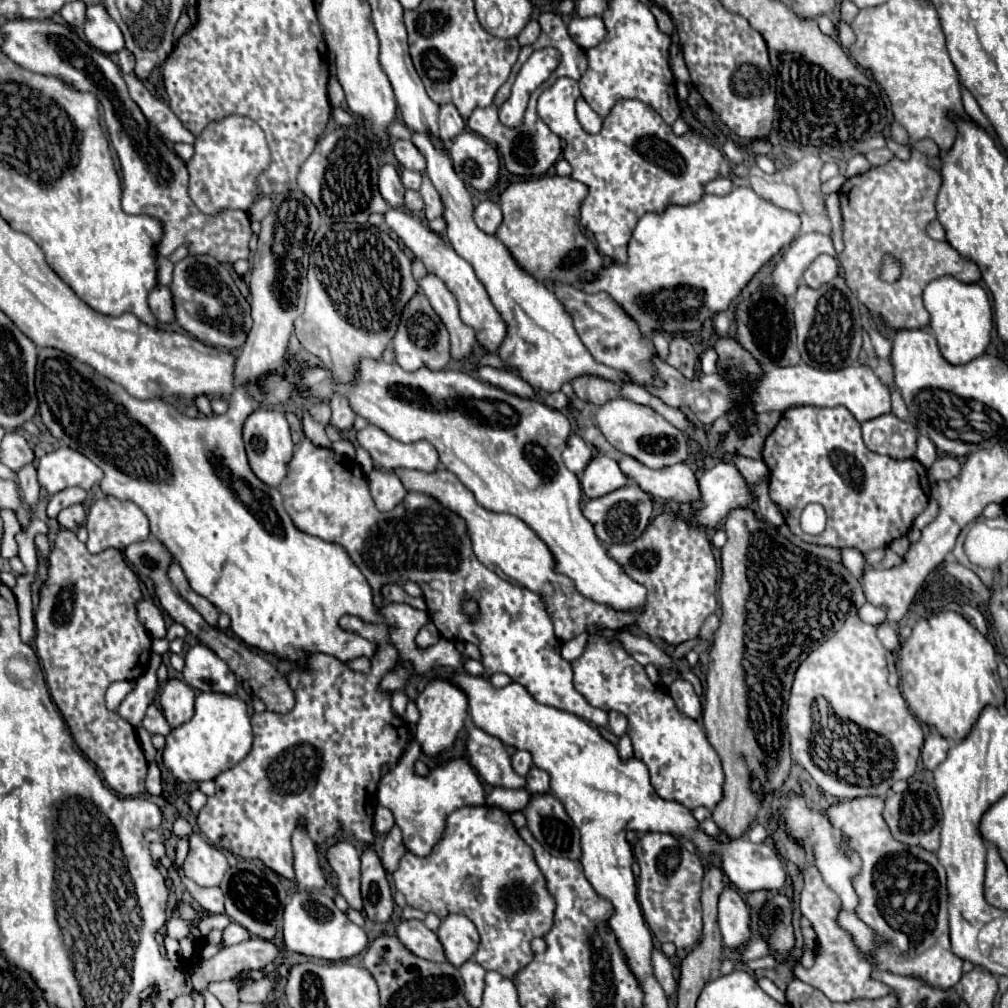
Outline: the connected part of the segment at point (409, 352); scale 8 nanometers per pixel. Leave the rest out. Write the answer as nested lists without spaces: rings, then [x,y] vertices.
[[[416,293],[402,313],[402,319],[394,337],[394,351],[396,351],[396,363],[406,371],[416,371],[422,367],[428,367],[432,371],[442,371],[450,361],[448,331],[422,293]]]

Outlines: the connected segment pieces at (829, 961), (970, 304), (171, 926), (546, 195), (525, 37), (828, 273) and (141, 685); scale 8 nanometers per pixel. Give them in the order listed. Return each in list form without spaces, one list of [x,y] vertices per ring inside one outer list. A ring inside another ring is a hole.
[[[808,855],[808,863],[802,871],[804,875],[804,889],[802,889],[802,899],[800,899],[800,911],[802,915],[808,917],[812,923],[812,929],[816,929],[818,935],[818,949],[816,949],[816,961],[810,969],[802,967],[800,963],[792,965],[794,975],[820,989],[830,1001],[854,1001],[854,999],[880,999],[888,995],[892,989],[884,985],[882,981],[872,979],[872,963],[866,959],[866,955],[856,947],[852,935],[844,931],[838,925],[838,913],[842,909],[840,897],[824,883],[820,871],[814,865],[814,855]]]
[[[954,277],[934,279],[924,289],[924,305],[930,313],[930,327],[940,353],[950,365],[964,365],[986,351],[992,333],[992,305],[988,293],[980,285],[966,285]]]
[[[170,917],[168,919],[166,929],[168,929],[168,937],[172,937],[172,939],[182,939],[182,937],[188,935],[188,923],[186,921],[180,921],[176,917]]]
[[[538,177],[512,183],[500,197],[504,221],[496,237],[510,249],[512,257],[542,283],[576,283],[592,279],[602,267],[596,245],[580,231],[580,205],[588,187],[572,177]],[[578,219],[578,225],[576,225]]]
[[[530,19],[526,23],[526,27],[522,29],[522,33],[518,35],[518,43],[520,45],[532,45],[538,39],[538,35],[540,35],[540,25],[538,25],[538,21]]]
[[[820,255],[816,257],[816,261],[806,269],[804,273],[804,281],[808,287],[818,289],[820,285],[832,281],[832,277],[838,275],[838,261],[830,255]]]
[[[153,653],[148,670],[136,681],[136,689],[134,689],[134,691],[120,703],[120,707],[118,707],[118,715],[120,715],[122,719],[126,719],[132,727],[138,727],[138,725],[142,723],[148,705],[154,703],[154,697],[156,697],[156,693],[158,693],[156,671],[161,662],[162,657]]]

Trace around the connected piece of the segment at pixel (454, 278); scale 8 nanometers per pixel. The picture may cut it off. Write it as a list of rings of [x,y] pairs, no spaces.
[[[388,209],[384,213],[384,221],[388,225],[390,231],[394,231],[400,241],[412,251],[414,257],[418,257],[424,267],[428,271],[432,271],[438,279],[444,281],[444,285],[450,289],[450,293],[456,297],[458,307],[460,307],[460,319],[476,329],[476,339],[478,343],[486,349],[486,351],[496,351],[500,347],[500,343],[504,341],[504,333],[506,333],[506,323],[502,321],[500,313],[496,313],[496,307],[492,305],[484,285],[480,283],[480,279],[476,277],[472,265],[468,261],[464,261],[460,255],[456,255],[456,251],[452,249],[452,245],[448,245],[446,241],[440,239],[440,235],[436,235],[432,229],[428,229],[426,225],[420,223],[418,217],[400,211],[400,209]]]

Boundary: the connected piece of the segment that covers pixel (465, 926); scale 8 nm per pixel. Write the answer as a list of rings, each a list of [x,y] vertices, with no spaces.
[[[450,913],[446,919],[442,919],[442,925],[438,927],[438,939],[444,945],[448,961],[456,967],[474,955],[480,941],[474,923],[466,915],[456,913]]]

